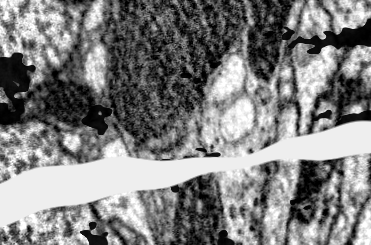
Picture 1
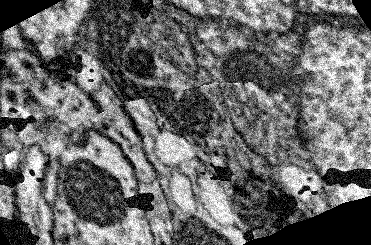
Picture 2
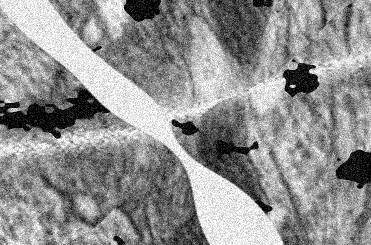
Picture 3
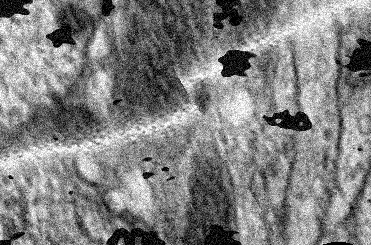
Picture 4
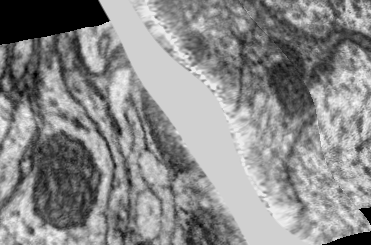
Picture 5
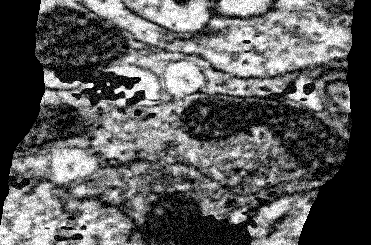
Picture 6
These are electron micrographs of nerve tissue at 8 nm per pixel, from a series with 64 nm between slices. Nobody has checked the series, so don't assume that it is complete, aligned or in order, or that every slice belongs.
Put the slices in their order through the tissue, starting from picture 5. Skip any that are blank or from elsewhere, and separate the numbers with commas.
5, 2, 6, 3, 4, 1

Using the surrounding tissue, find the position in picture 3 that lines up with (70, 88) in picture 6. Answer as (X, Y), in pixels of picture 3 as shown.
(189, 3)

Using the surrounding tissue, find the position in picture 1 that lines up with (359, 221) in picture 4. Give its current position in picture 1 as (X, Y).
(360, 243)

